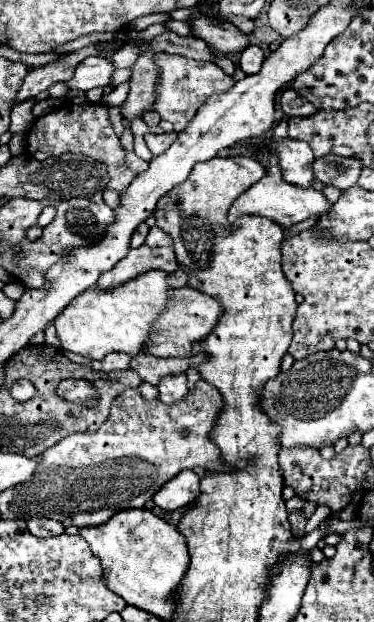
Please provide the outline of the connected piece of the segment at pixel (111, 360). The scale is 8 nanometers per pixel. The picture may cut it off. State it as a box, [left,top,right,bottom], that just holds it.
[91,353,129,373]

